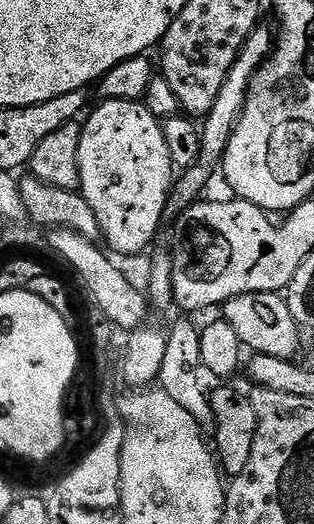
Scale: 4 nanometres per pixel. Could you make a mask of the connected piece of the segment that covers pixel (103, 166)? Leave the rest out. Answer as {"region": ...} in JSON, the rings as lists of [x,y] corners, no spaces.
{"region":[[[103,101],[93,109],[86,114],[87,122],[81,125],[79,189],[89,207],[93,207],[102,240],[107,240],[106,248],[112,254],[124,253],[127,257],[134,253],[146,254],[152,248],[151,240],[159,225],[164,224],[163,212],[177,177],[177,170],[171,162],[169,143],[165,143],[163,126],[160,118],[148,111],[146,104],[137,101]]]}

